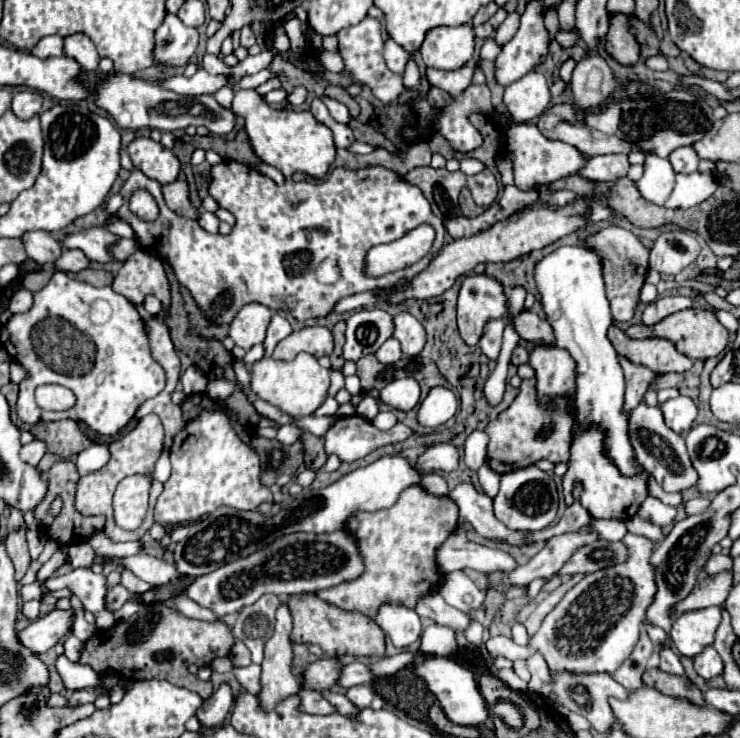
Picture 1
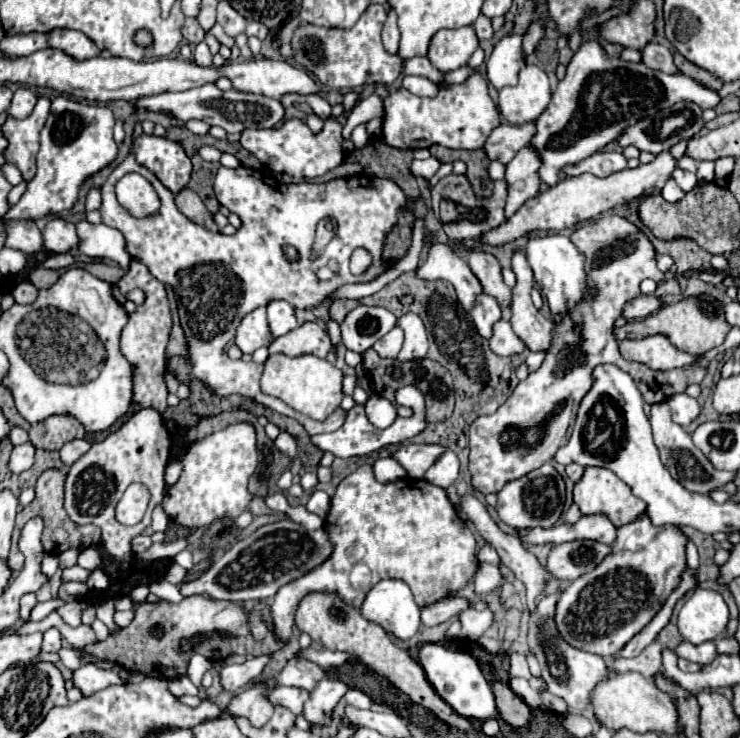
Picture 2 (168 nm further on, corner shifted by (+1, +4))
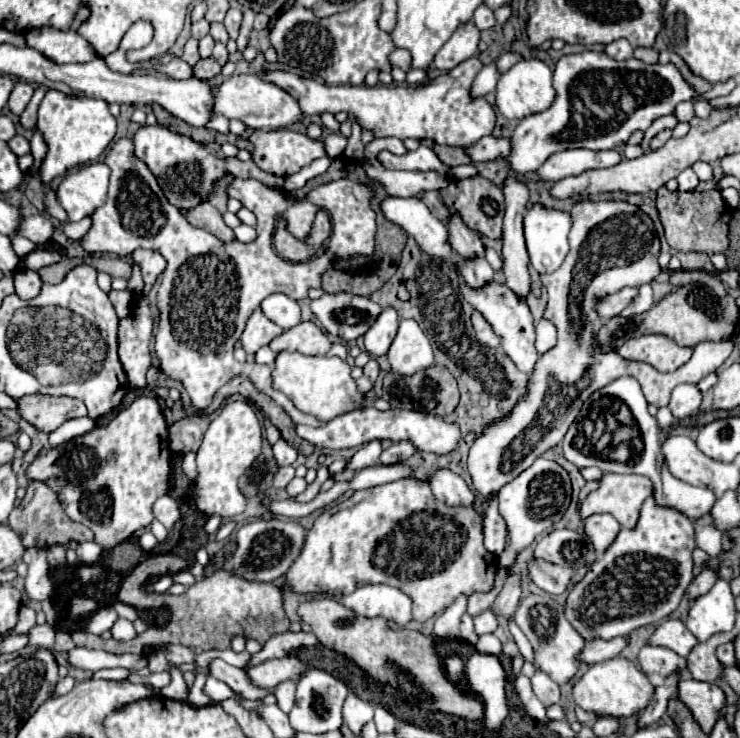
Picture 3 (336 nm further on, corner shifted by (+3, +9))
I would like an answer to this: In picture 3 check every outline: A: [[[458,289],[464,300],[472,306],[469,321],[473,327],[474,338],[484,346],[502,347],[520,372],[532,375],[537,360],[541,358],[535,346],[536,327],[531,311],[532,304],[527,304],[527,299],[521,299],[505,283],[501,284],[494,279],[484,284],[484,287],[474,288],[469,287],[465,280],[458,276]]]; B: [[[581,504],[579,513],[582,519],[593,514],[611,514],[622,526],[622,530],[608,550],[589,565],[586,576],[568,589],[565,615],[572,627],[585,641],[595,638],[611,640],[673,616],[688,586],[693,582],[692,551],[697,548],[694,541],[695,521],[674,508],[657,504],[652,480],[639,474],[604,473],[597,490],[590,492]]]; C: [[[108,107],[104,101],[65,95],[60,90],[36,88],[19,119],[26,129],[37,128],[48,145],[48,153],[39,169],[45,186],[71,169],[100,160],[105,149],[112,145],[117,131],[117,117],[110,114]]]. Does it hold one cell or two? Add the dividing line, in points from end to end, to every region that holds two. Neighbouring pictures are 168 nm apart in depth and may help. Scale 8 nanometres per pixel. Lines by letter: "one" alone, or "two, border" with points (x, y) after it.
A: two, border (472, 310), (476, 310), (491, 327), (499, 338), (500, 346)
B: two, border (652, 492), (641, 505), (635, 526), (622, 529)
C: two, border (46, 90), (36, 113), (36, 127)

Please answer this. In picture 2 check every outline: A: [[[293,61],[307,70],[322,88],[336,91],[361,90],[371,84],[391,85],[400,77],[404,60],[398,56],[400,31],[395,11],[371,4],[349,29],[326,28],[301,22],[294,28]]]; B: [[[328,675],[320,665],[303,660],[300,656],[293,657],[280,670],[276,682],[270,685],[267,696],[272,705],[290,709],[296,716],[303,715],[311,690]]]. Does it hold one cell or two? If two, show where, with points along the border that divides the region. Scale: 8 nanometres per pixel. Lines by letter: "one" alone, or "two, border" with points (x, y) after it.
A: two, border (388, 9), (380, 31), (380, 38), (383, 48), (387, 52), (397, 54)
B: two, border (275, 682), (305, 688), (310, 692)

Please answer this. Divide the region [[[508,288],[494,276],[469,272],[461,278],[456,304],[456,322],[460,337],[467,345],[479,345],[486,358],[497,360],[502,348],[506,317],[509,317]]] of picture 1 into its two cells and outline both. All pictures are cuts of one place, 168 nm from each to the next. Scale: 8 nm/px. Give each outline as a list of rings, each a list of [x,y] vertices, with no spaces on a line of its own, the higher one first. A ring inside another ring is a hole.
[[[469,272],[461,278],[458,300],[456,304],[456,322],[460,337],[467,345],[478,345],[481,335],[483,335],[484,325],[491,318],[509,317],[509,297],[508,288],[503,286],[494,276],[479,275]]]
[[[491,318],[484,325],[478,345],[486,358],[497,360],[502,348],[506,318]]]

